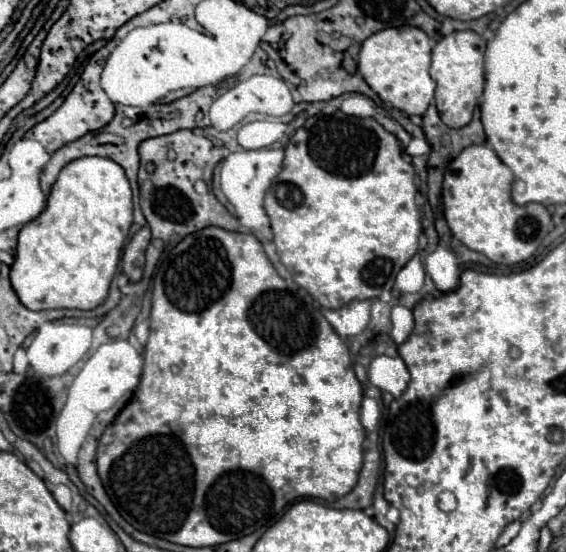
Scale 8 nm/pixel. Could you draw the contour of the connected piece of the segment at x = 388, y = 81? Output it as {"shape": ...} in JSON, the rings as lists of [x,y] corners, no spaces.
{"shape":[[[401,26],[379,30],[361,44],[357,71],[383,102],[389,102],[393,108],[409,116],[421,116],[432,103],[435,94],[435,82],[429,76],[431,62],[433,48],[429,36],[419,28]]]}

